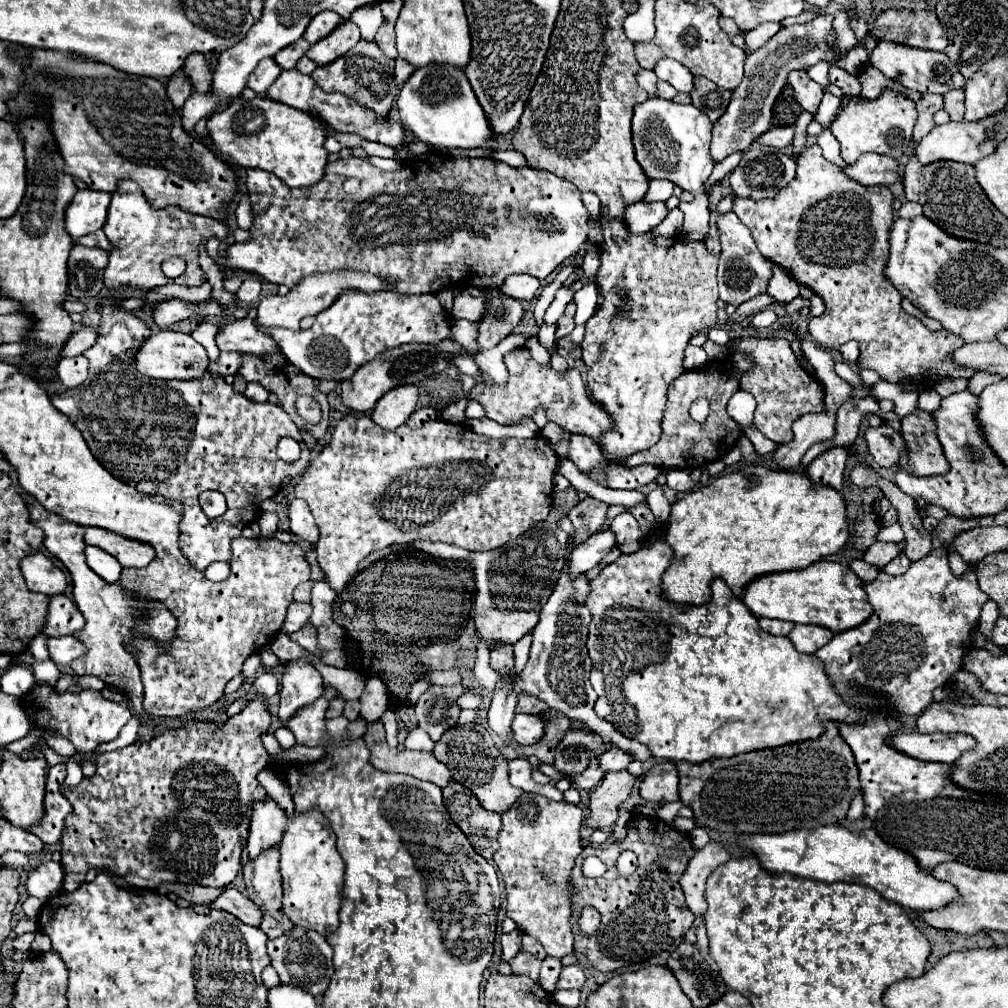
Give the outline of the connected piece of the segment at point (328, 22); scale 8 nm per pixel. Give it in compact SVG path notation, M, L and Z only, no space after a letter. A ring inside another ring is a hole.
M322 11L320 15L314 15L312 21L308 23L306 31L304 31L304 39L308 43L316 43L322 37L326 37L338 23L342 23L344 19L332 11Z

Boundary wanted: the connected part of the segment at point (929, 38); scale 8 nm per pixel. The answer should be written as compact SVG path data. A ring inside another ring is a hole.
M888 9L874 19L874 31L878 39L888 39L920 49L944 51L946 35L932 11L926 9Z

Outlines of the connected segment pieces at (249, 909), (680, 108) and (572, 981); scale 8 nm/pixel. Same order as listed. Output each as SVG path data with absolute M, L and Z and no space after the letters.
M224 887L220 893L220 899L212 903L211 909L224 909L234 917L238 917L242 923L252 927L258 927L262 919L262 911L234 887Z
M652 97L634 107L632 139L636 147L636 159L640 167L644 167L644 173L648 173L650 179L670 179L694 195L688 206L679 207L684 213L682 239L702 241L710 229L710 209L704 193L704 183L714 169L710 155L710 129L712 123L708 115L694 105L678 105L674 101Z
M578 965L562 967L562 973L556 981L556 989L582 989L586 983L586 975Z

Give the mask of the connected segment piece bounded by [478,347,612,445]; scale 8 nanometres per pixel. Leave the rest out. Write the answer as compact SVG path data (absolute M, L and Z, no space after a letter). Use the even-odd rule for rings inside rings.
M514 349L504 357L508 369L510 369L510 381L506 387L496 387L488 377L486 391L478 397L482 407L486 409L486 417L494 419L498 423L516 423L522 417L530 417L538 405L548 409L548 419L562 425L568 433L580 433L590 439L594 439L598 445L602 445L602 433L612 429L612 417L604 407L600 407L586 391L586 385L578 373L578 369L568 369L566 373L558 375L550 365L538 365L530 353L522 349Z

